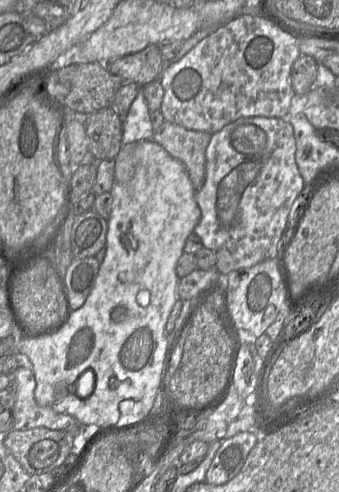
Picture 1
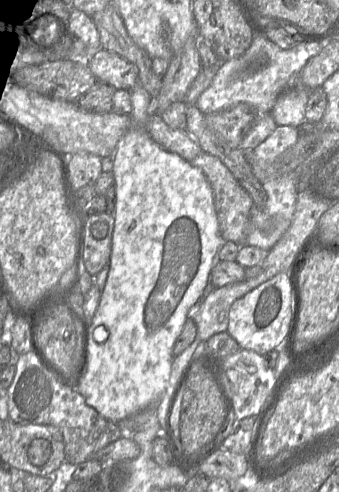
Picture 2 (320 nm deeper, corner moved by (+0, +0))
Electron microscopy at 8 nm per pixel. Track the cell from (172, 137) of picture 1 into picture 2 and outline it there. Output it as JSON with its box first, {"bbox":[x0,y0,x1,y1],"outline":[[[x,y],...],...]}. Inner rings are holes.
{"bbox":[190,152,254,247],"outline":[[[201,152],[190,162],[205,174],[213,190],[214,206],[218,217],[219,229],[224,241],[236,243],[239,247],[246,245],[248,235],[248,219],[254,202],[249,194],[241,187],[230,170],[219,158]]]}

